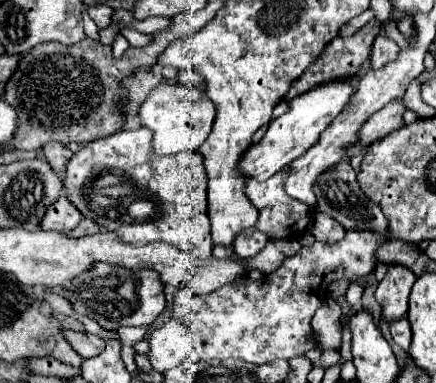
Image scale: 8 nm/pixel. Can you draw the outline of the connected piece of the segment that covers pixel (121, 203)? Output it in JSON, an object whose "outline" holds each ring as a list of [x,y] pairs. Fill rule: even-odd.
{"outline":[[[120,130],[112,136],[90,142],[72,156],[66,168],[64,188],[68,190],[70,202],[84,216],[90,216],[94,222],[98,222],[102,232],[116,232],[124,242],[130,244],[150,244],[160,240],[176,246],[178,250],[192,252],[196,258],[208,258],[214,243],[208,222],[206,170],[202,160],[204,156],[198,150],[180,152],[176,156],[158,156],[152,150],[150,130]],[[110,170],[120,170],[124,176],[128,176],[138,188],[138,198],[136,190],[130,190],[130,186],[94,186],[98,184],[94,182],[96,178],[112,176]],[[140,190],[148,192],[148,198],[154,202],[154,216],[150,218],[130,218],[128,214],[128,206],[140,200]]]}

